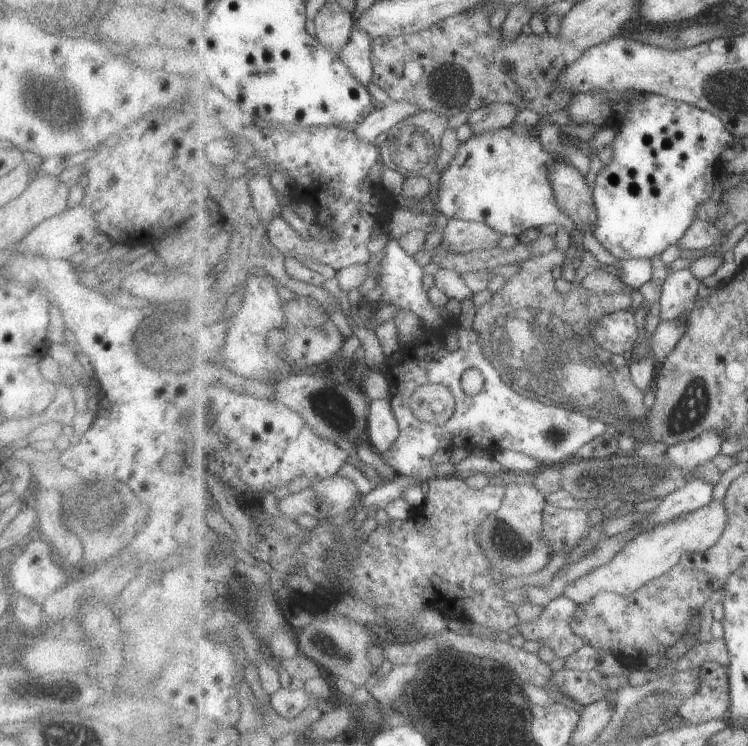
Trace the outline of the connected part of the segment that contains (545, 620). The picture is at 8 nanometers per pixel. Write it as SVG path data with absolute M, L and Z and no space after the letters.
M567 594L552 601L540 612L536 611L532 624L522 624L522 632L542 646L548 646L557 657L570 658L588 644L572 632L570 623L578 612L578 602Z

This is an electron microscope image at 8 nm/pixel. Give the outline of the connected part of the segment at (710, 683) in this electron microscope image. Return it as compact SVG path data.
M716 660L702 664L706 680L696 696L688 698L680 710L685 720L701 725L713 720L728 720L732 714L730 672L726 664Z

